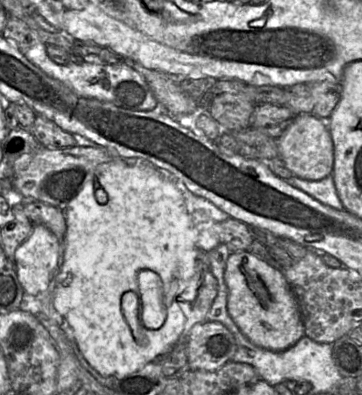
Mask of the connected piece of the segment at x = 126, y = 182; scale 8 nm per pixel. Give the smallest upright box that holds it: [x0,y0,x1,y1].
[23,159,228,379]

